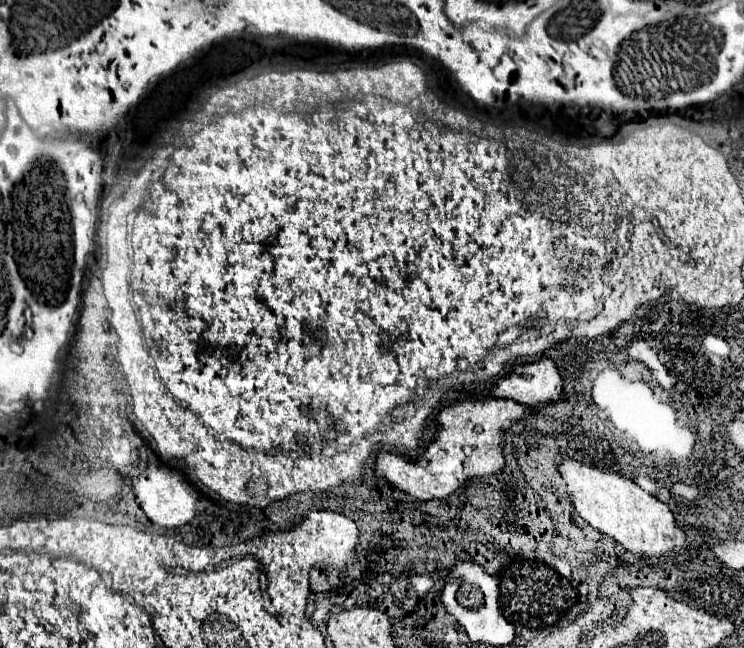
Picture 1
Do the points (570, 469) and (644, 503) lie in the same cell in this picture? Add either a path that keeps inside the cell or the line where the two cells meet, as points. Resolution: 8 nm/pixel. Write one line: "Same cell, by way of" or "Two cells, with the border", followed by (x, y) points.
Same cell, by way of (607, 492)

